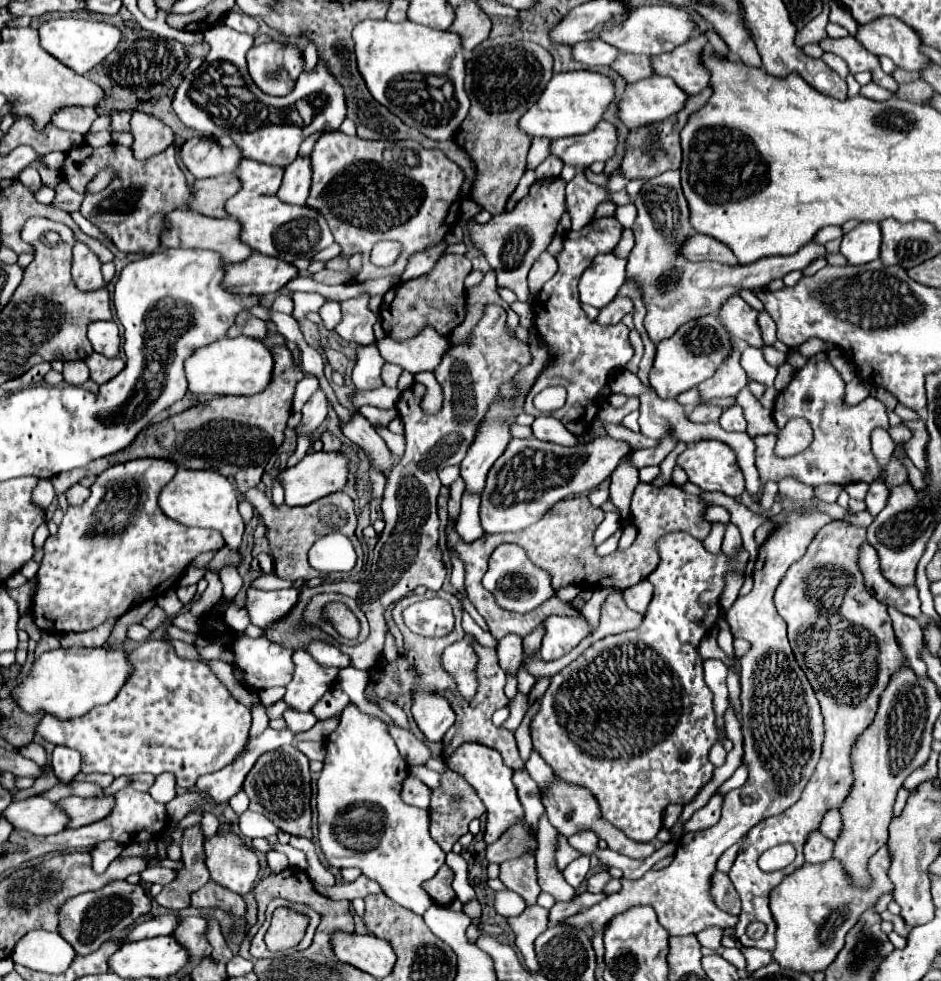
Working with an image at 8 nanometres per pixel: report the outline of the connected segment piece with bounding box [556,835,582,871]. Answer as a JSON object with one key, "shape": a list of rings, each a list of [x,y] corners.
{"shape":[[[558,835],[558,847],[556,847],[556,867],[560,869],[560,871],[564,871],[574,859],[578,859],[582,853],[580,851],[576,851],[574,847],[570,847],[568,845],[568,841],[566,841],[566,837],[564,835]]]}

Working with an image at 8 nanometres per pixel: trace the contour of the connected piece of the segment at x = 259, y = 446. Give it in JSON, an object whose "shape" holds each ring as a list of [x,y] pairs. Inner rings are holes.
{"shape":[[[274,347],[274,377],[272,383],[254,397],[216,397],[204,403],[198,403],[180,415],[154,423],[138,433],[138,437],[122,451],[96,459],[90,465],[60,473],[52,479],[56,495],[64,495],[74,483],[82,477],[98,475],[104,469],[118,465],[122,461],[132,461],[140,457],[164,457],[172,459],[180,467],[186,469],[214,469],[222,475],[236,477],[236,485],[242,493],[260,483],[260,477],[266,467],[266,457],[282,445],[284,427],[292,413],[292,397],[296,383],[304,377],[304,373],[294,365],[292,353],[286,347]]]}

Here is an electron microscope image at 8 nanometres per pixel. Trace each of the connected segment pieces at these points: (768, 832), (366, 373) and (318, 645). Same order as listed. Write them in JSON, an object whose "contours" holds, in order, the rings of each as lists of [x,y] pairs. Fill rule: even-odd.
{"contours":[[[[844,521],[828,523],[826,527],[818,529],[804,557],[790,565],[774,595],[776,609],[788,623],[788,639],[794,657],[806,673],[822,707],[826,739],[814,777],[808,781],[802,799],[786,809],[782,815],[768,817],[766,821],[760,821],[754,829],[750,829],[750,833],[742,839],[742,849],[728,873],[732,885],[742,899],[742,911],[738,915],[738,923],[734,925],[734,937],[744,947],[756,947],[764,951],[774,949],[776,923],[768,909],[768,895],[786,875],[802,867],[802,847],[806,843],[806,837],[812,831],[820,829],[826,811],[840,809],[840,805],[848,797],[848,791],[854,783],[852,745],[874,721],[878,699],[886,689],[890,677],[898,669],[908,667],[908,659],[896,643],[886,605],[880,603],[864,585],[864,577],[858,565],[858,553],[864,543],[866,529],[854,527],[852,523]],[[780,843],[792,843],[796,847],[796,861],[782,871],[764,873],[756,863],[758,857],[766,849]],[[750,921],[766,923],[768,929],[762,939],[752,941],[744,935]]],[[[376,345],[356,347],[356,365],[352,371],[352,383],[356,391],[368,391],[382,385],[380,369],[386,361],[380,357]]],[[[312,639],[310,643],[306,643],[304,651],[310,653],[318,661],[318,665],[322,665],[322,667],[344,669],[350,665],[350,657],[346,653],[342,653],[336,645],[322,641],[322,639]]]]}

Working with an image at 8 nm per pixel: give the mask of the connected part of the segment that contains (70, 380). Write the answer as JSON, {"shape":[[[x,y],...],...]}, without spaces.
{"shape":[[[70,361],[70,363],[64,363],[64,381],[68,385],[82,385],[88,381],[88,369],[86,369],[86,363],[84,361]]]}

